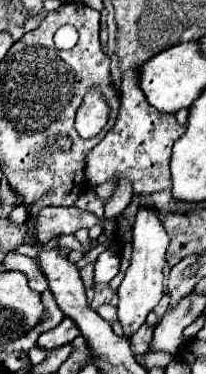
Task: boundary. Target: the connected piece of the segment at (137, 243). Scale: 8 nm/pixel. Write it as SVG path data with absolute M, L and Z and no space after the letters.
M144 207L136 215L134 223L134 241L132 241L132 261L118 287L118 321L122 325L124 337L130 339L146 321L148 313L162 299L162 267L166 265L166 249L170 243L168 233L164 231L158 215L152 211L154 207Z

